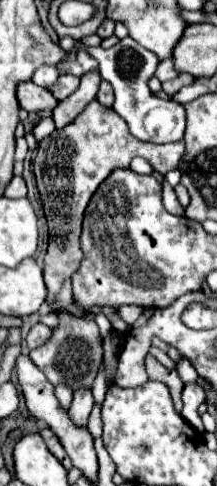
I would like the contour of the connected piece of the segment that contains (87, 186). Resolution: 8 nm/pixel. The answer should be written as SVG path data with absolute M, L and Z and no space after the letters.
M99 101L89 103L87 109L71 125L51 133L41 141L37 157L33 161L33 171L41 193L41 203L45 207L43 211L49 223L49 249L43 271L45 285L49 289L47 301L51 301L59 293L63 281L71 277L83 261L83 251L79 245L83 213L91 195L105 179L105 175L109 175L115 167L129 167L131 159L137 155L145 157L155 171L165 175L167 171L177 169L183 151L185 151L183 139L165 145L135 139L125 127L125 121L111 107L99 105Z

